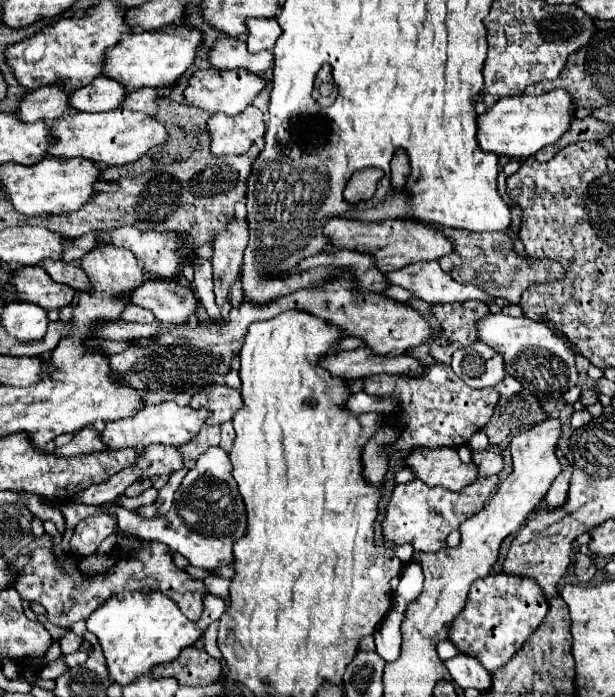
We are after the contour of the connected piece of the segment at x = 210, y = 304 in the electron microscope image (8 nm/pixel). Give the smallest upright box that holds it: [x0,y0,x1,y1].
[193,258,221,322]

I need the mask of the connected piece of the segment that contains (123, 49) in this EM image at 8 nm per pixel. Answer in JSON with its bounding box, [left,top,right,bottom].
[105,24,203,90]

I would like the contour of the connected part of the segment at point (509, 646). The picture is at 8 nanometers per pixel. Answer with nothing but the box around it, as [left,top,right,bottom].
[449,572,547,672]

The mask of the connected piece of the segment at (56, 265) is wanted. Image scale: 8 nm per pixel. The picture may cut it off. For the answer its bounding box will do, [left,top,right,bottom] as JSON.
[41,258,89,292]

